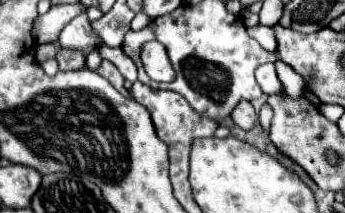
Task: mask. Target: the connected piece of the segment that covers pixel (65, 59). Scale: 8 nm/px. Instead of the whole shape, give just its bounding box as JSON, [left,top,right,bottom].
[56,48,86,72]

